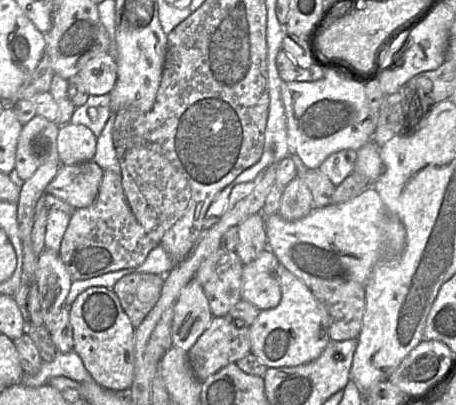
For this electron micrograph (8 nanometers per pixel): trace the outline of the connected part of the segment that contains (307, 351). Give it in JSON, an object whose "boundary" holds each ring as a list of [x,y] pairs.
{"boundary":[[[283,264],[278,267],[281,301],[275,308],[260,310],[249,326],[251,353],[269,367],[294,367],[317,359],[329,343],[328,314],[312,290]]]}

